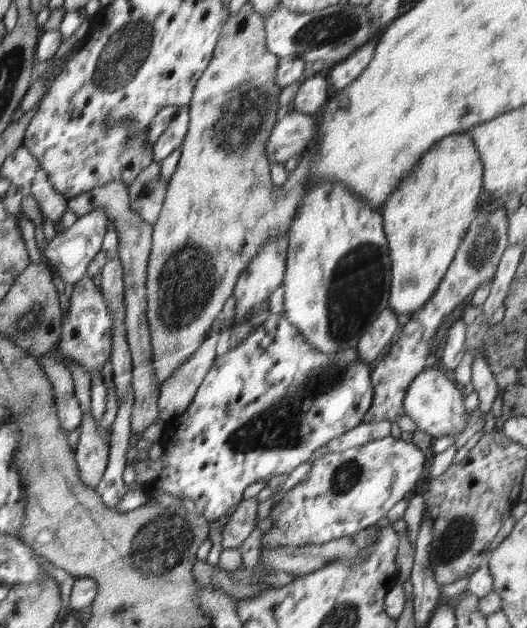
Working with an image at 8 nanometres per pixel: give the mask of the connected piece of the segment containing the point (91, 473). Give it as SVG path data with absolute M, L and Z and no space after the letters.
M91 411L82 414L81 435L75 451L78 458L78 470L82 482L89 488L97 488L109 465L109 445L102 435L95 433L95 421Z

